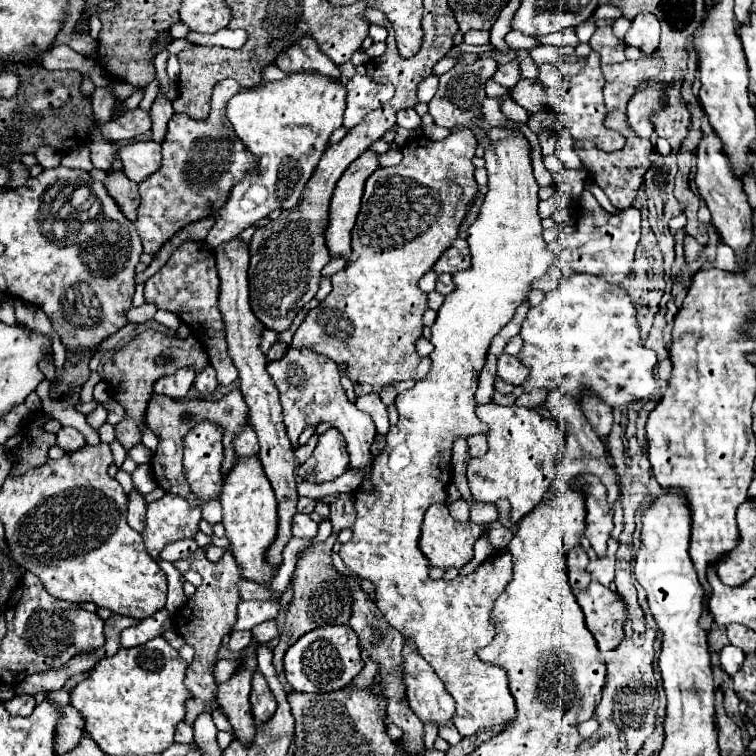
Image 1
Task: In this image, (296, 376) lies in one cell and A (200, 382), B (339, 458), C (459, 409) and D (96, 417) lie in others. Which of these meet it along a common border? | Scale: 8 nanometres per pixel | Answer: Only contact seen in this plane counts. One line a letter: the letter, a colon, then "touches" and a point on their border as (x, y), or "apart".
A: apart
B: touches (345, 443)
C: touches (369, 480)
D: apart

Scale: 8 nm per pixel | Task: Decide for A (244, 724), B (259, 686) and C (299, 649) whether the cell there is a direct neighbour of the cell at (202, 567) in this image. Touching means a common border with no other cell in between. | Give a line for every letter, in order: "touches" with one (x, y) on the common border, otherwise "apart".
A: touches (215, 696)
B: apart
C: apart

